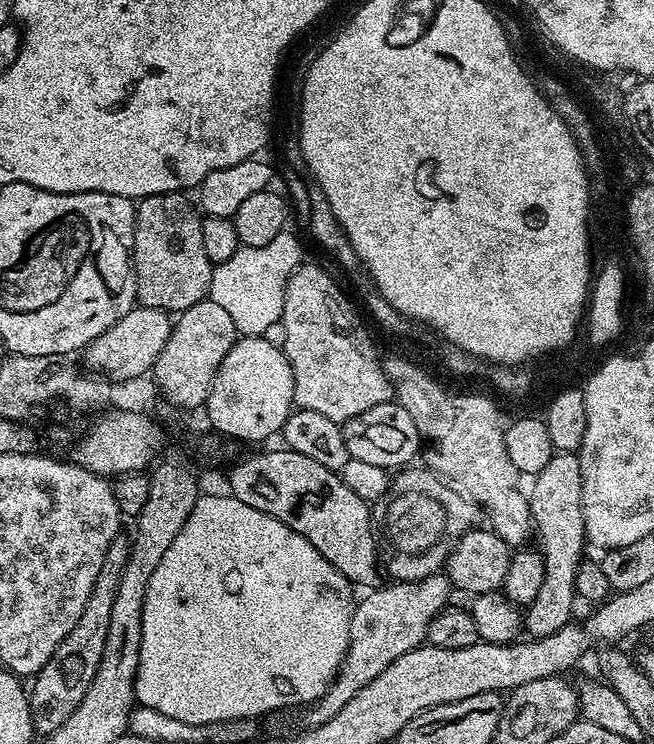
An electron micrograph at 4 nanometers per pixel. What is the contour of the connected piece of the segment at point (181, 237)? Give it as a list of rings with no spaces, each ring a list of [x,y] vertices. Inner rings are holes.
[[[178,192],[145,196],[136,204],[136,229],[132,239],[132,270],[136,274],[136,298],[145,308],[179,314],[190,306],[209,299],[214,265],[206,258],[202,246],[204,220],[197,205],[187,200],[187,195]]]

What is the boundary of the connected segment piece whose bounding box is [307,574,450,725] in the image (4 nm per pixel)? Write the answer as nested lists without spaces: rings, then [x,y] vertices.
[[[433,574],[419,582],[391,582],[377,586],[367,593],[364,601],[352,609],[348,653],[340,663],[335,680],[327,692],[307,709],[309,725],[330,722],[362,686],[370,686],[390,662],[402,658],[410,650],[421,647],[428,635],[428,623],[449,603],[450,585],[447,575]]]

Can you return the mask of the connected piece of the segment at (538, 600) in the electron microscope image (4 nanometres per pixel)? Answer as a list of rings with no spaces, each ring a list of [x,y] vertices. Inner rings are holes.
[[[556,452],[546,462],[542,471],[531,481],[532,492],[527,493],[532,526],[535,535],[540,535],[539,551],[544,559],[542,590],[527,605],[522,616],[522,628],[528,636],[539,638],[549,636],[570,624],[572,602],[577,601],[575,588],[576,575],[581,561],[585,559],[586,537],[582,518],[582,478],[580,458],[574,452]]]

